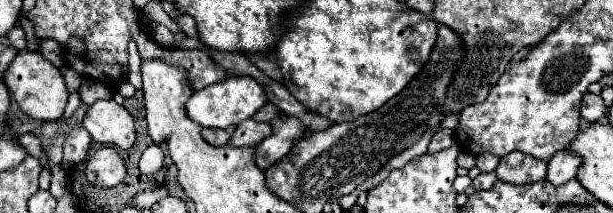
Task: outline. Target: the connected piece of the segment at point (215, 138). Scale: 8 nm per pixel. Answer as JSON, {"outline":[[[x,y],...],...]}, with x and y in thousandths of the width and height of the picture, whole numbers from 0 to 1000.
{"outline":[[[333,601],[333,610],[330,610],[330,638],[333,638],[333,657],[336,657],[339,676],[346,676],[346,685],[365,685],[365,676],[372,676],[372,657],[378,648],[382,610],[385,610],[385,601],[369,601],[365,620],[359,620],[359,610],[352,610],[352,601]]]}

